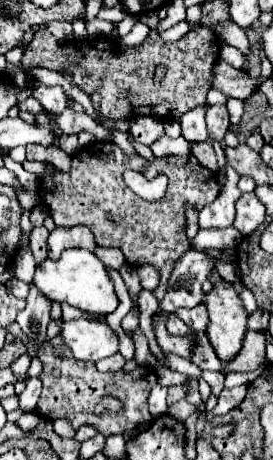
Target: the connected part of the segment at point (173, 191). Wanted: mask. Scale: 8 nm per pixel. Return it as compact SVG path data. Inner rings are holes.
M94 142L80 148L72 156L70 172L58 170L54 178L42 180L40 200L50 210L56 226L88 226L94 232L98 246L120 248L126 256L126 262L134 266L152 264L160 274L154 296L158 298L158 302L162 302L174 262L190 248L186 238L186 216L182 204L190 202L198 210L202 210L202 206L214 202L214 198L218 196L218 184L208 168L192 162L184 164L184 170L180 166L168 170L168 190L164 198L156 202L146 202L124 184L122 174L126 168L130 168L130 160L116 144ZM110 214L114 216L116 224L108 220Z

